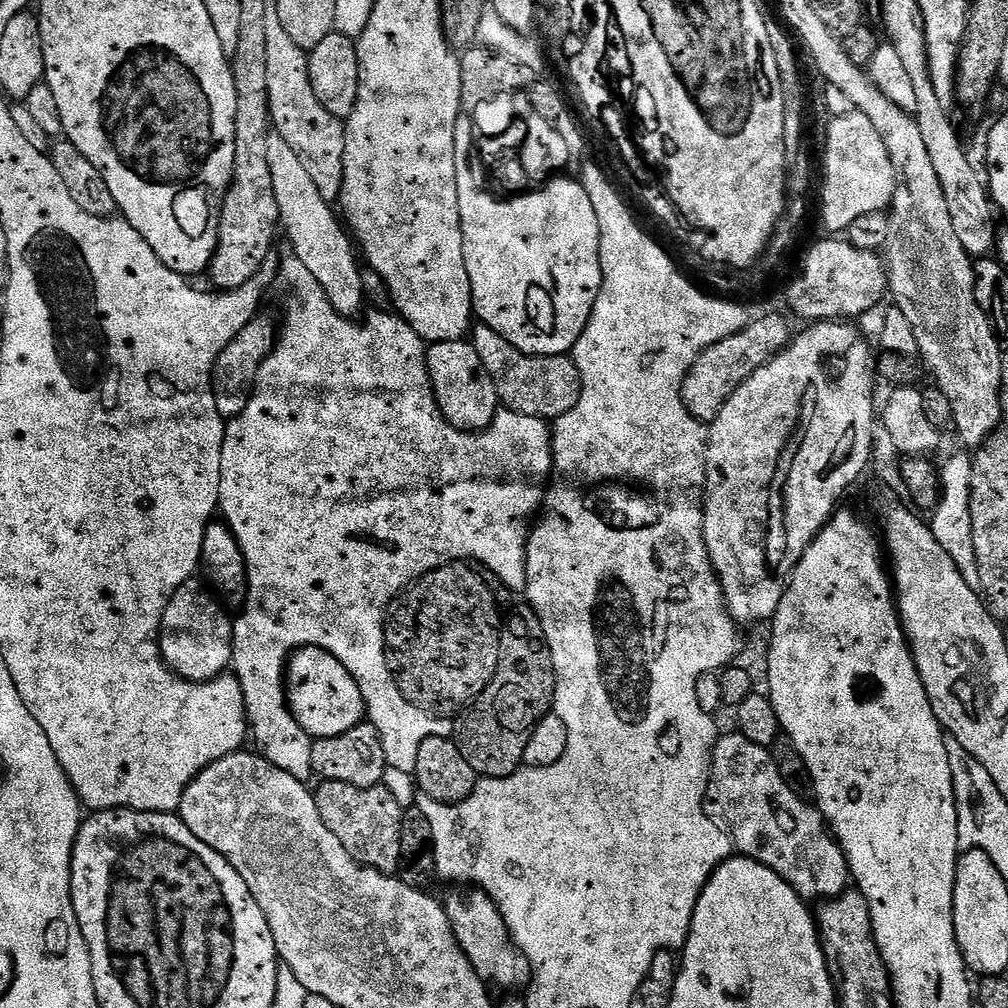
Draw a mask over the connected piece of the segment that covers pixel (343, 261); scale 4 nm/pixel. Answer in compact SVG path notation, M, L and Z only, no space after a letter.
M269 135L267 157L270 158L270 174L274 178L274 196L278 198L280 228L292 243L291 253L310 270L310 274L314 274L318 286L322 286L336 312L349 318L359 317L360 307L366 304L360 273L362 264L353 237L346 231L337 209L329 200L322 198L318 186L314 186L314 178L310 178L306 166L302 166L302 158L286 146L281 136Z

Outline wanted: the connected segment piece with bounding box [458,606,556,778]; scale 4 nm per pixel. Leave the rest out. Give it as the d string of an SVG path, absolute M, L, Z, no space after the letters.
M530 606L523 607L509 620L507 617L496 676L476 703L467 709L464 725L458 728L462 754L480 778L512 776L520 771L530 734L554 708L556 672L552 669L552 654L538 614Z

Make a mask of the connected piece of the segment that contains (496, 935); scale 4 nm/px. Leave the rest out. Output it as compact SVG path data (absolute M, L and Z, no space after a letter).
M479 890L460 891L464 892L456 892L446 900L446 907L454 934L462 950L470 958L474 970L489 985L497 984L500 988L508 988L504 990L527 989L532 979L532 968L524 953L512 941L510 930L496 908L495 902Z

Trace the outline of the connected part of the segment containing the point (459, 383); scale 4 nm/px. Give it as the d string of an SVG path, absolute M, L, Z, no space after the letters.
M467 339L438 342L428 344L426 351L432 389L446 422L463 432L482 432L485 428L492 427L496 413L501 411L502 405L498 390L472 343Z

